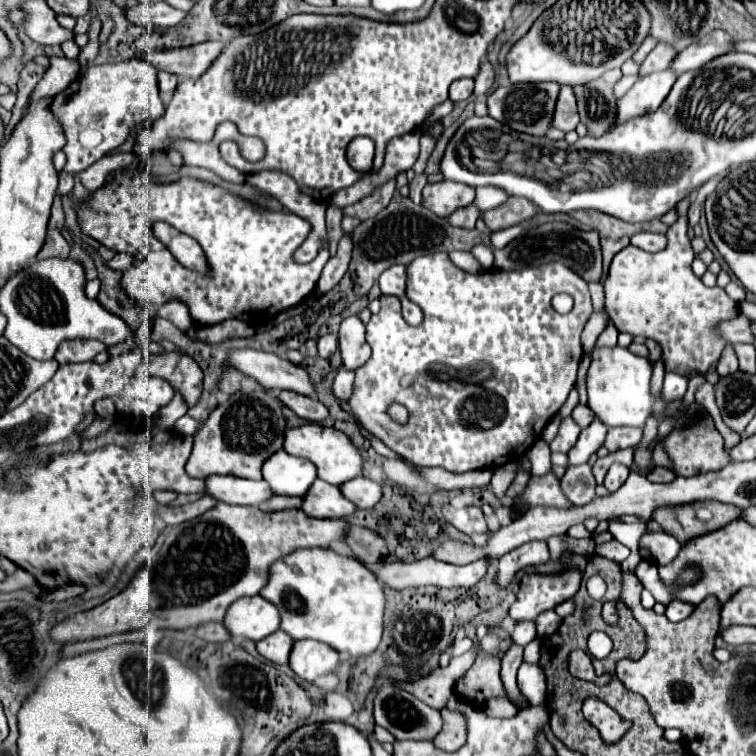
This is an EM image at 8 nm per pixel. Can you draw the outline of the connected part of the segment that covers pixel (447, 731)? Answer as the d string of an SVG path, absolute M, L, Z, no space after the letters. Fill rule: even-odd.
M443 708L441 714L443 714L443 730L433 740L433 744L443 752L455 752L463 746L465 736L467 736L465 726L463 726L463 716L455 714L447 708Z

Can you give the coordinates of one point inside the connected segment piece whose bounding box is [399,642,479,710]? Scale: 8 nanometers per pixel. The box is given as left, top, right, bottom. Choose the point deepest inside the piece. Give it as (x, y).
(435, 689)

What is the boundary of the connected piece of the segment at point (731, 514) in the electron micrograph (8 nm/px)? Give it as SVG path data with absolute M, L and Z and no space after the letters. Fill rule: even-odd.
M695 502L687 506L687 510L677 510L677 528L667 534L673 534L681 544L687 544L693 538L727 526L737 516L737 506L727 506L723 502Z

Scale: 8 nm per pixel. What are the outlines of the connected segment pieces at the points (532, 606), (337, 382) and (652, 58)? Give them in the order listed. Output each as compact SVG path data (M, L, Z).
M575 570L563 572L559 576L539 576L525 574L517 600L509 608L509 616L515 622L535 620L539 614L553 610L557 604L573 598L579 590L581 574Z
M339 368L335 372L335 378L333 378L333 384L331 384L331 390L333 390L333 396L337 400L347 400L351 396L351 386L353 386L353 378L355 374L351 370L345 370L345 368Z
M659 42L659 44L649 52L649 56L643 60L639 76L667 68L675 56L677 56L677 50L675 50L673 46L667 46L667 44Z

